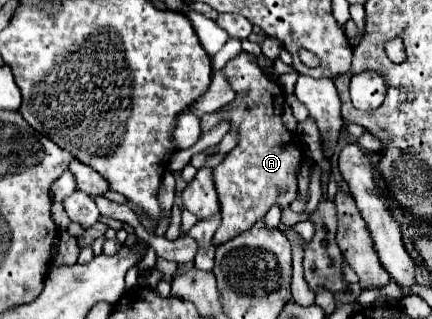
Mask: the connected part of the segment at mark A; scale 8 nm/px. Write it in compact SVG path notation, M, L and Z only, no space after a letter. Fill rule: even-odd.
M243 51L235 59L231 59L221 69L221 73L229 81L229 85L237 93L237 97L233 99L233 103L221 107L219 111L205 113L201 117L201 133L207 133L207 131L215 129L221 123L221 117L227 117L229 119L229 133L237 133L237 145L223 157L223 161L219 165L215 165L211 169L215 189L217 189L217 195L219 195L219 203L221 203L221 225L213 235L215 245L221 245L221 243L241 235L243 231L251 229L259 219L265 217L265 213L273 205L279 205L279 209L287 209L291 205L291 201L295 201L295 197L299 193L297 175L299 175L299 167L301 167L301 161L303 161L303 147L301 147L299 135L289 131L281 121L283 103L285 103L283 91L281 91L279 83L273 77L269 77L267 73L263 73L257 67L255 57Z

